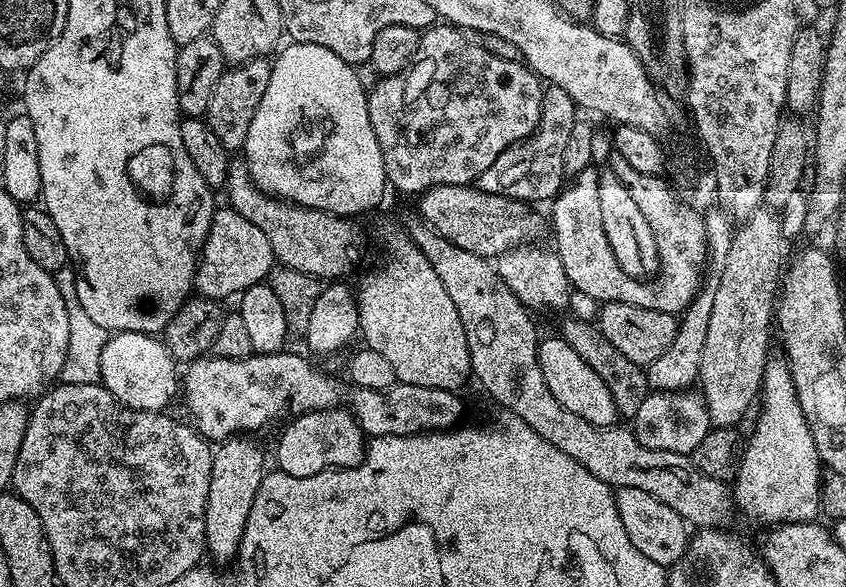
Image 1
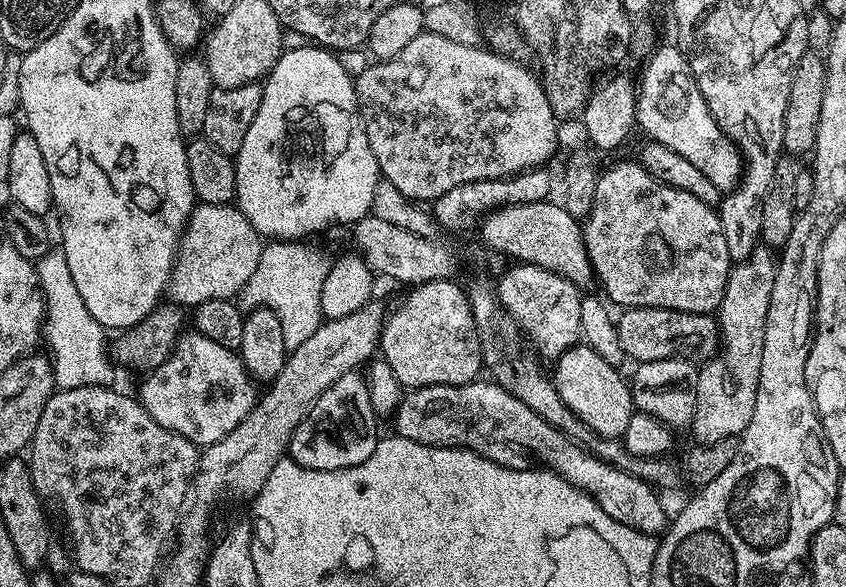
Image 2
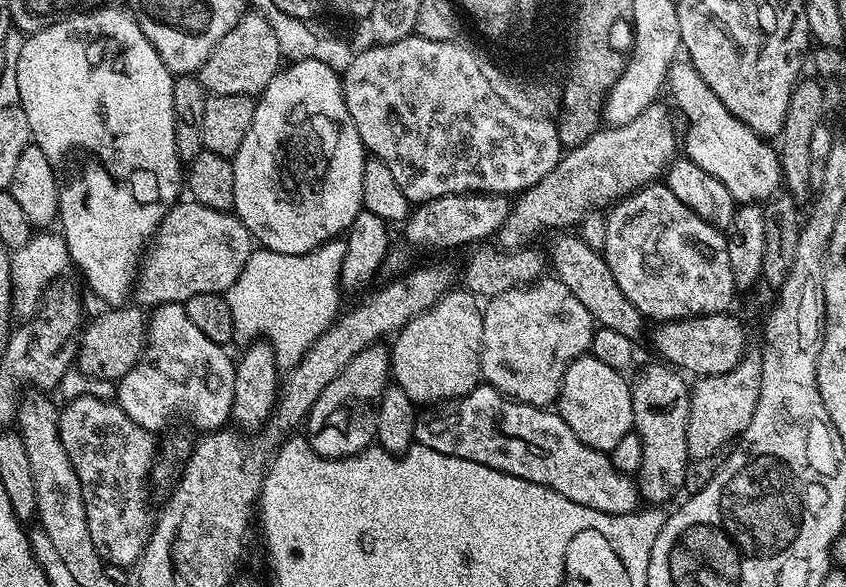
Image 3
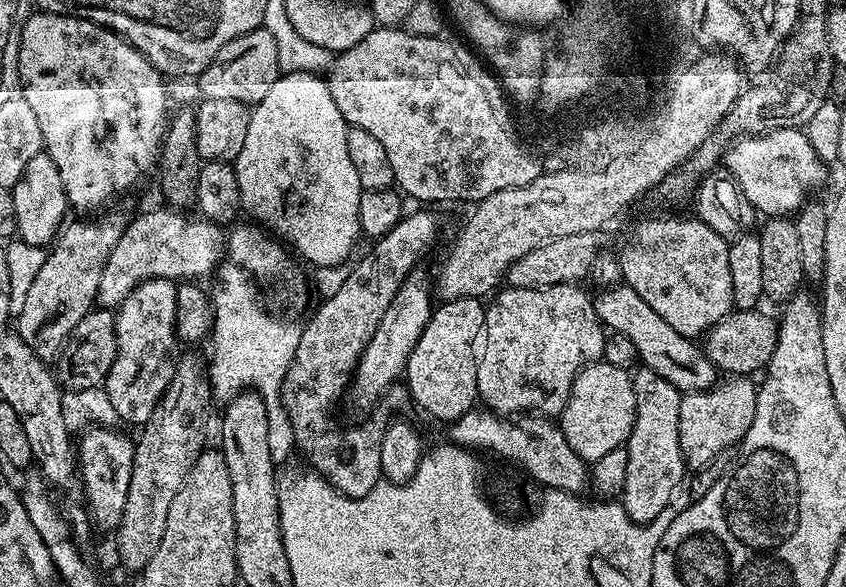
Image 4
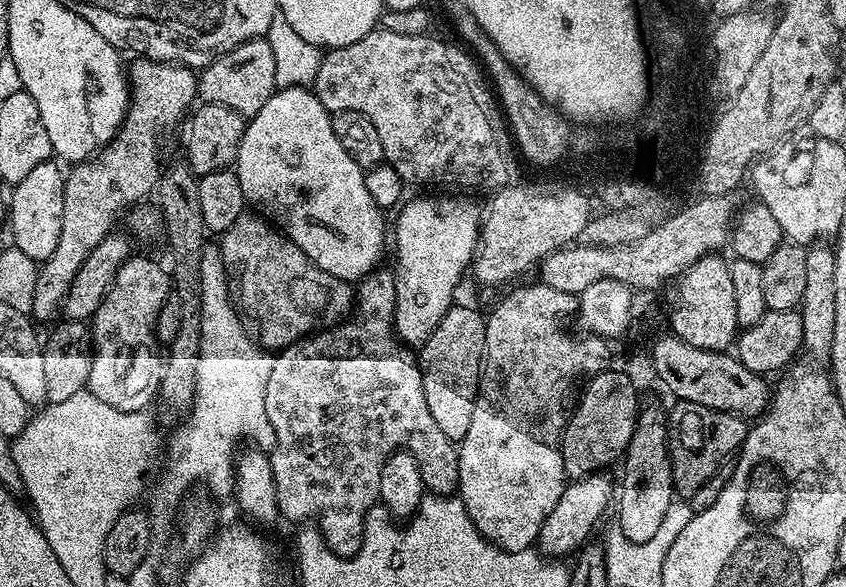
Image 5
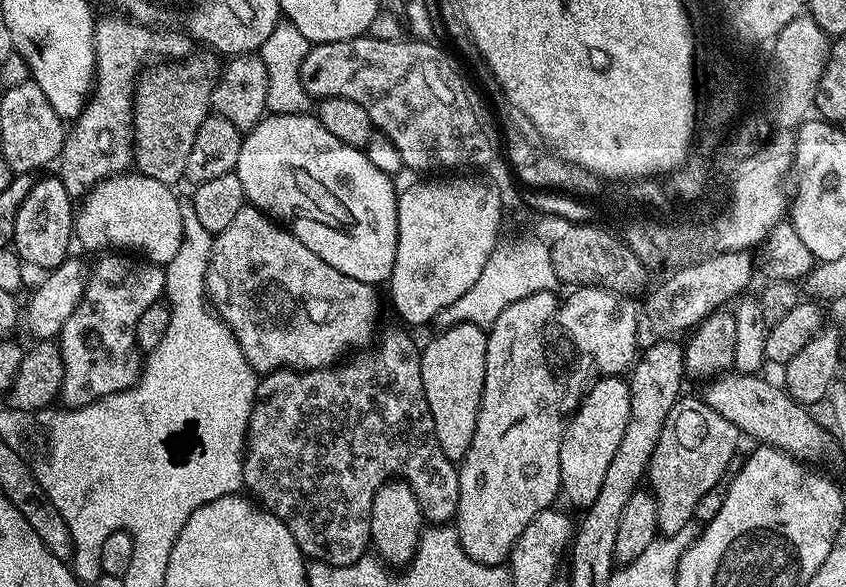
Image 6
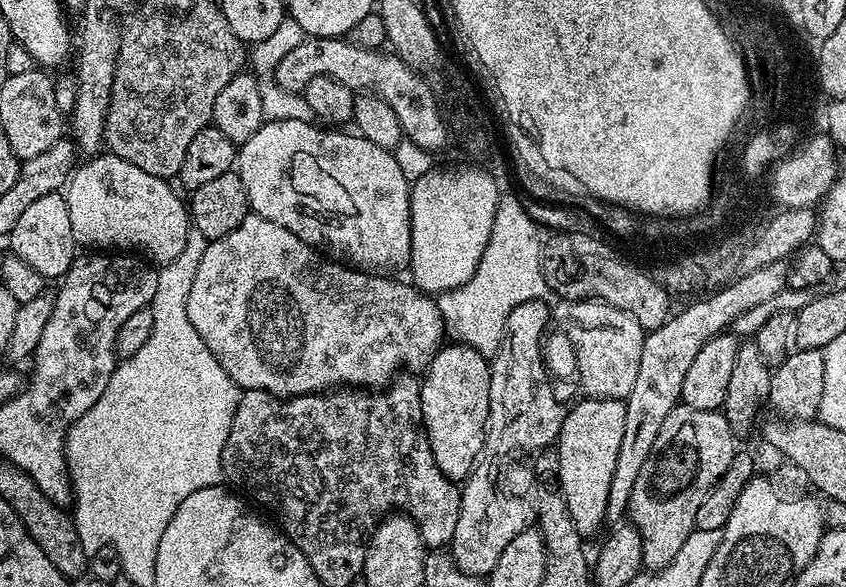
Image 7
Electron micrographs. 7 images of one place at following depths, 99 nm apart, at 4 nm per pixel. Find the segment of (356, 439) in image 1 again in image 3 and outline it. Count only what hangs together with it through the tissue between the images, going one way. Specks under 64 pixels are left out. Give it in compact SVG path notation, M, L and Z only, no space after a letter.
M377 342L350 358L338 378L322 390L306 417L306 442L318 455L327 460L344 460L347 456L356 456L375 441L378 402L382 402L382 394L388 389L391 370L389 349Z

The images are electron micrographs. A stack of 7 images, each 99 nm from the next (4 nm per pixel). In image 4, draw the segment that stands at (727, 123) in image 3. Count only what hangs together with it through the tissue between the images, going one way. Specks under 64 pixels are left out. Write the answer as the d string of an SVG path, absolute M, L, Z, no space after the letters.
M779 128L777 132L735 141L726 153L727 164L727 175L735 180L757 213L768 218L784 218L799 212L809 199L808 192L823 186L829 170L814 152L806 132L798 128Z

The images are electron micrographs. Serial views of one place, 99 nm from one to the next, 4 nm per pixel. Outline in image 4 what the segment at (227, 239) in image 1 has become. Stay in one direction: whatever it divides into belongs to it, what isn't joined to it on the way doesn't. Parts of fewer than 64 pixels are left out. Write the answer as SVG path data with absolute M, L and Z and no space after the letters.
M159 206L144 212L141 216L133 215L128 221L122 238L110 250L110 254L104 263L102 270L102 282L98 282L96 304L101 308L115 310L121 302L138 287L144 280L170 280L173 282L200 282L203 276L211 277L216 269L220 267L226 256L226 236L221 225L210 224L203 218L191 220L191 215L183 211Z

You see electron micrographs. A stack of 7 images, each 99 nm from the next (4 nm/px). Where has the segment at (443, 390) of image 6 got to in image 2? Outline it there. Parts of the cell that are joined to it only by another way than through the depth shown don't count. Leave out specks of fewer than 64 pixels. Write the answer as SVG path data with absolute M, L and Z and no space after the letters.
M455 279L431 280L415 285L396 309L387 313L380 332L379 355L390 362L405 389L469 384L482 372L480 335L468 296Z

